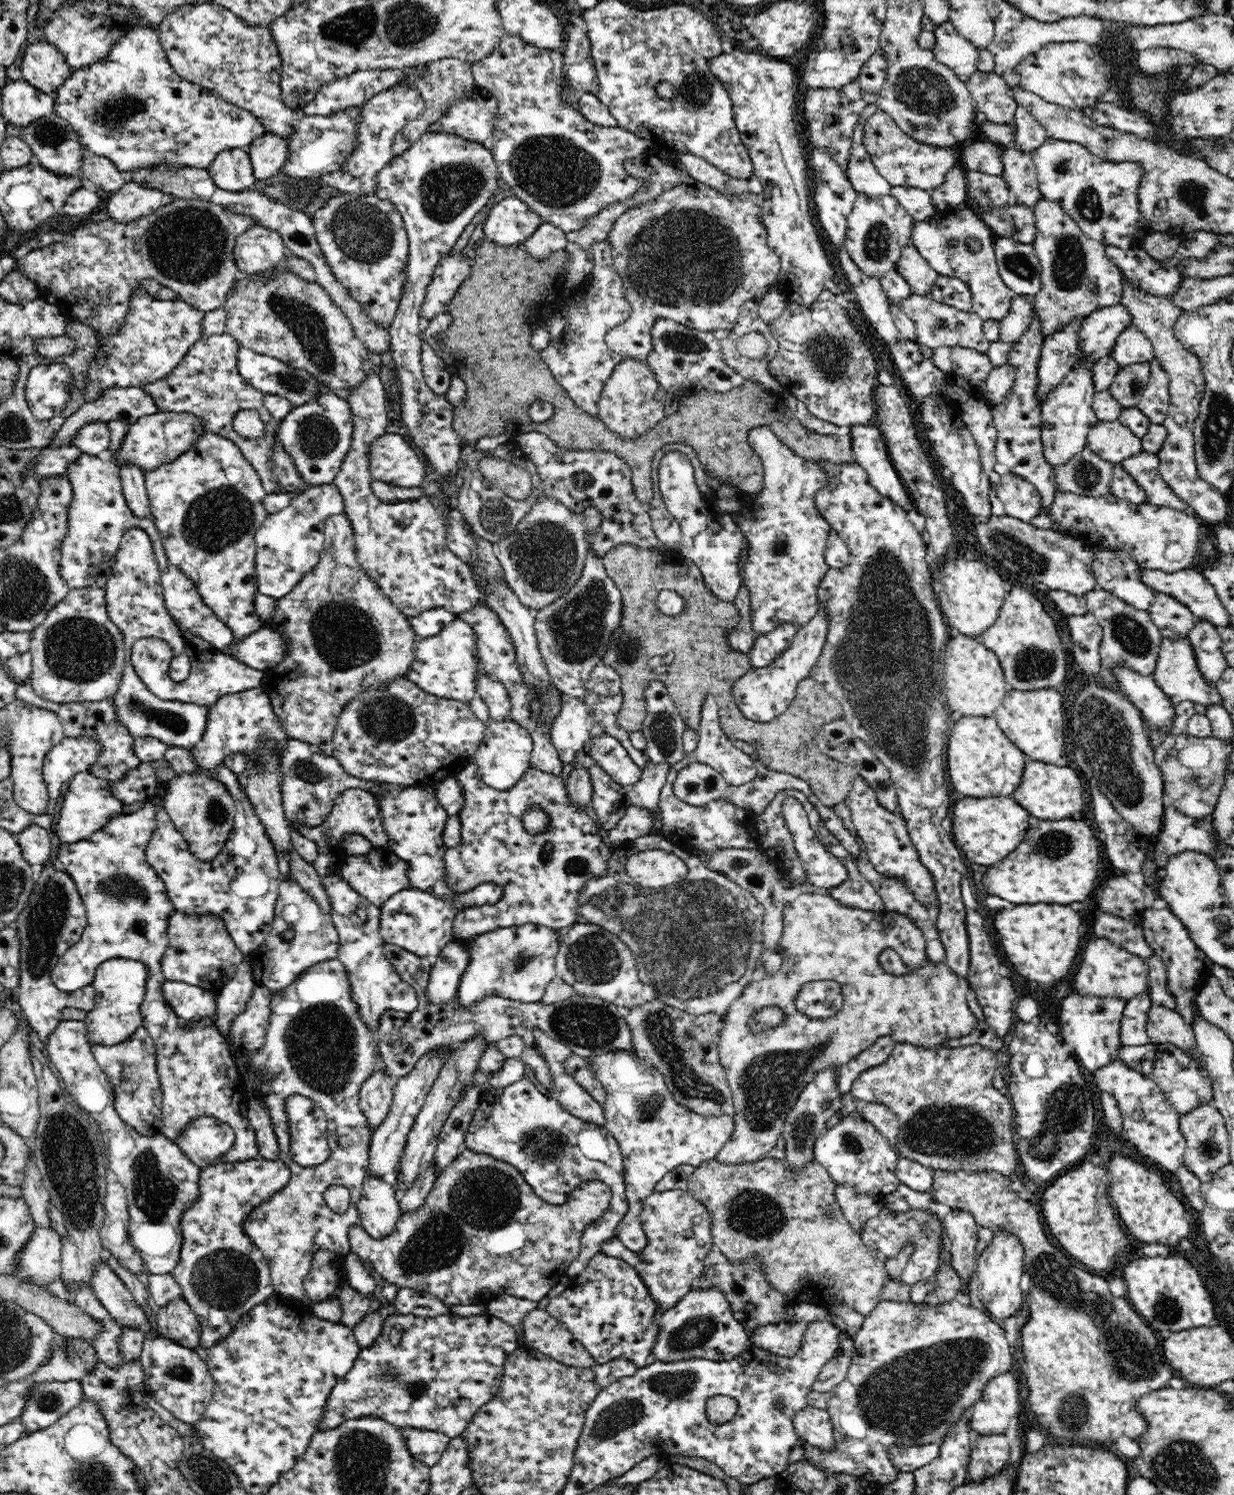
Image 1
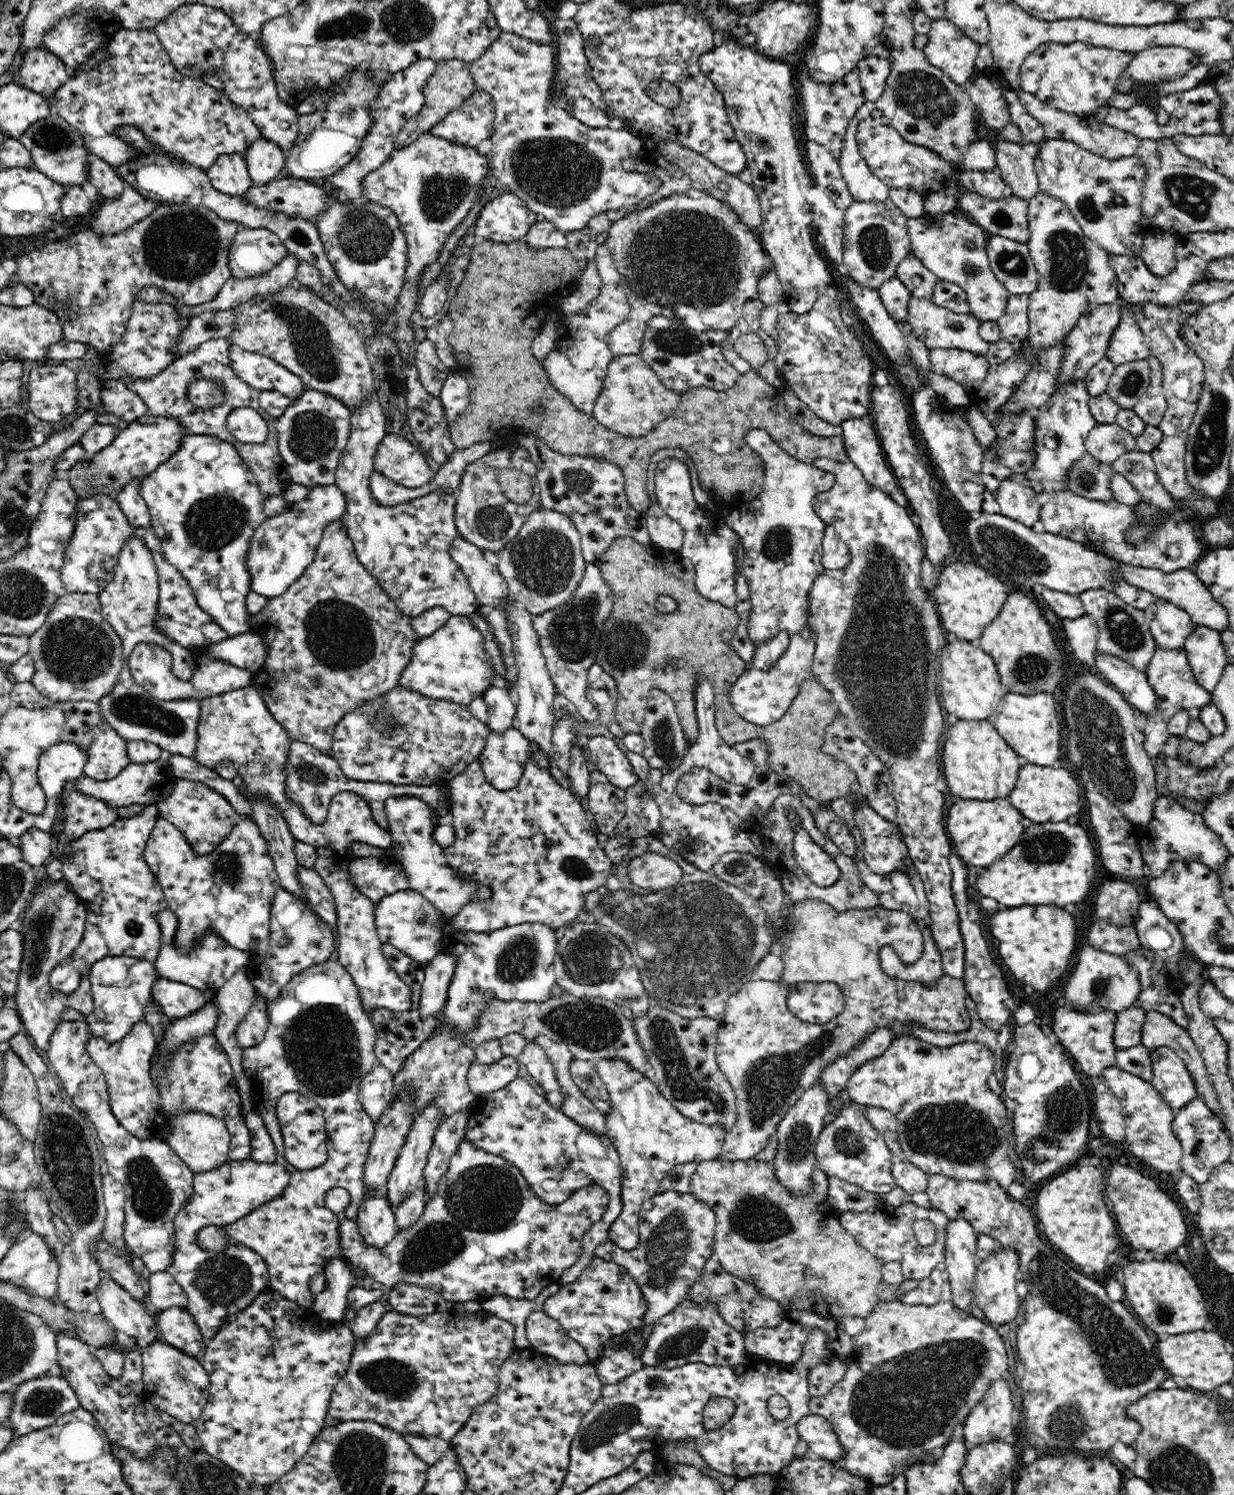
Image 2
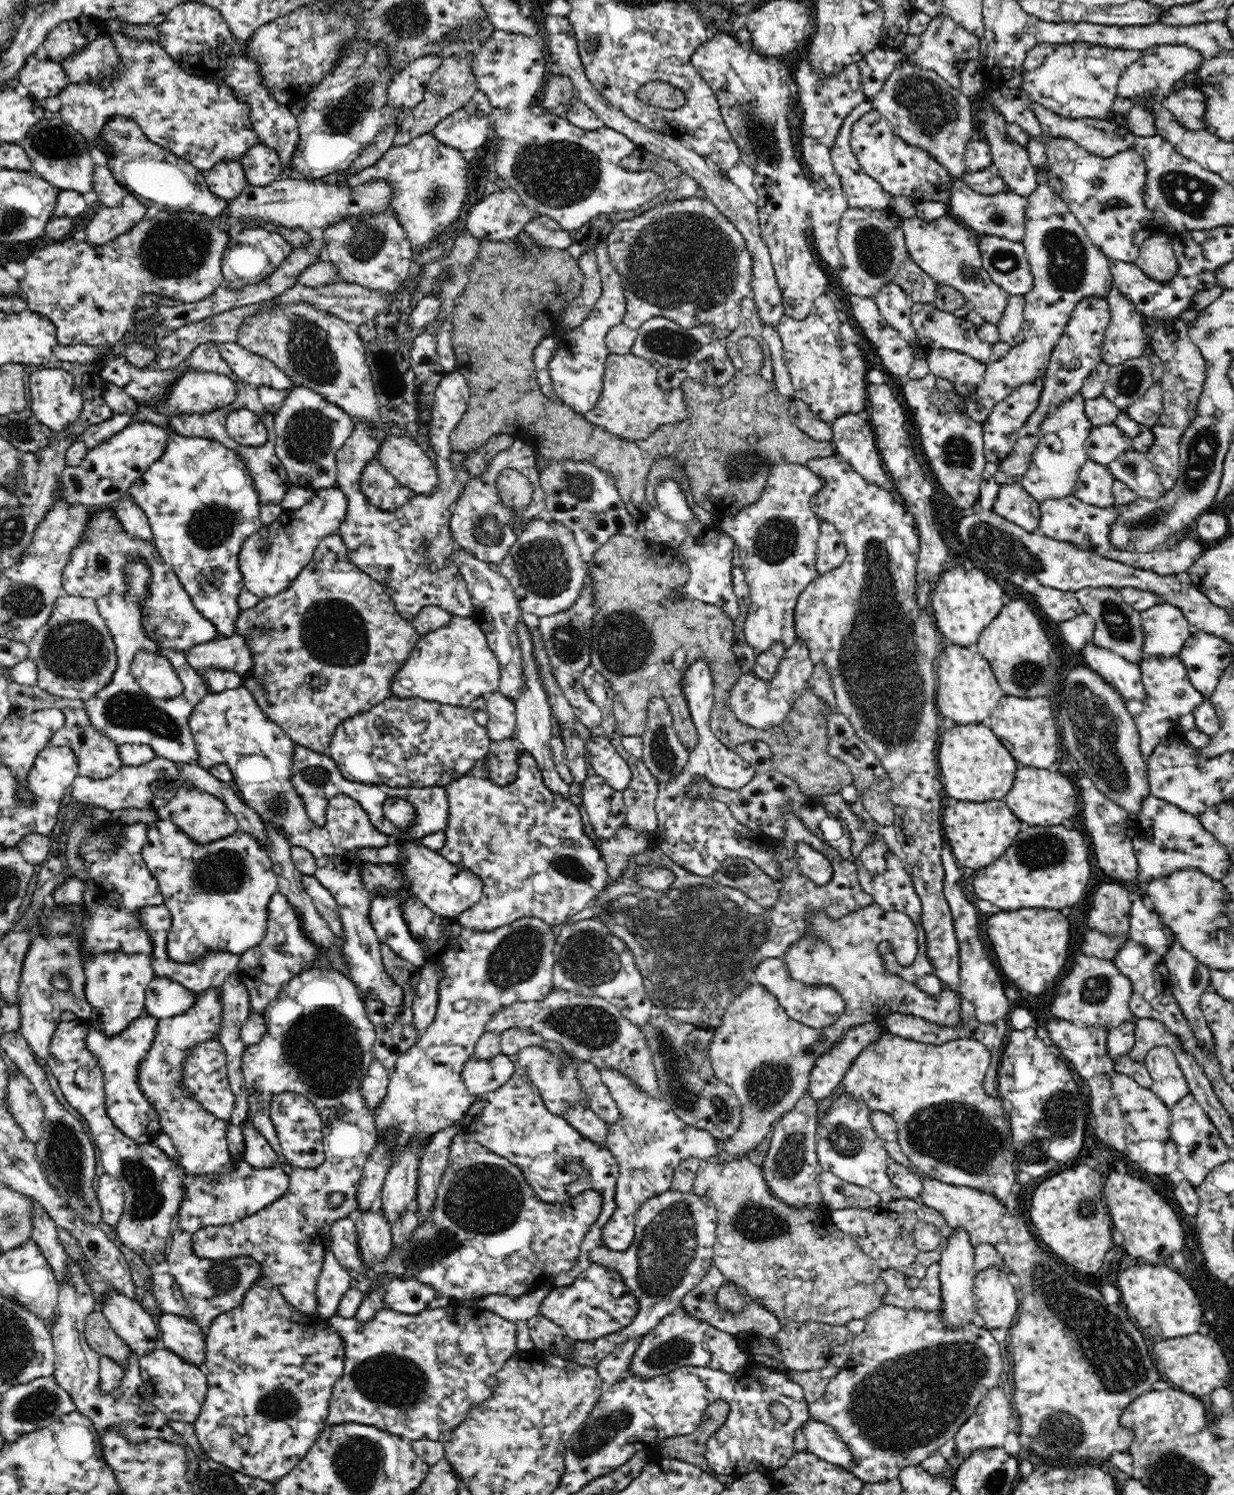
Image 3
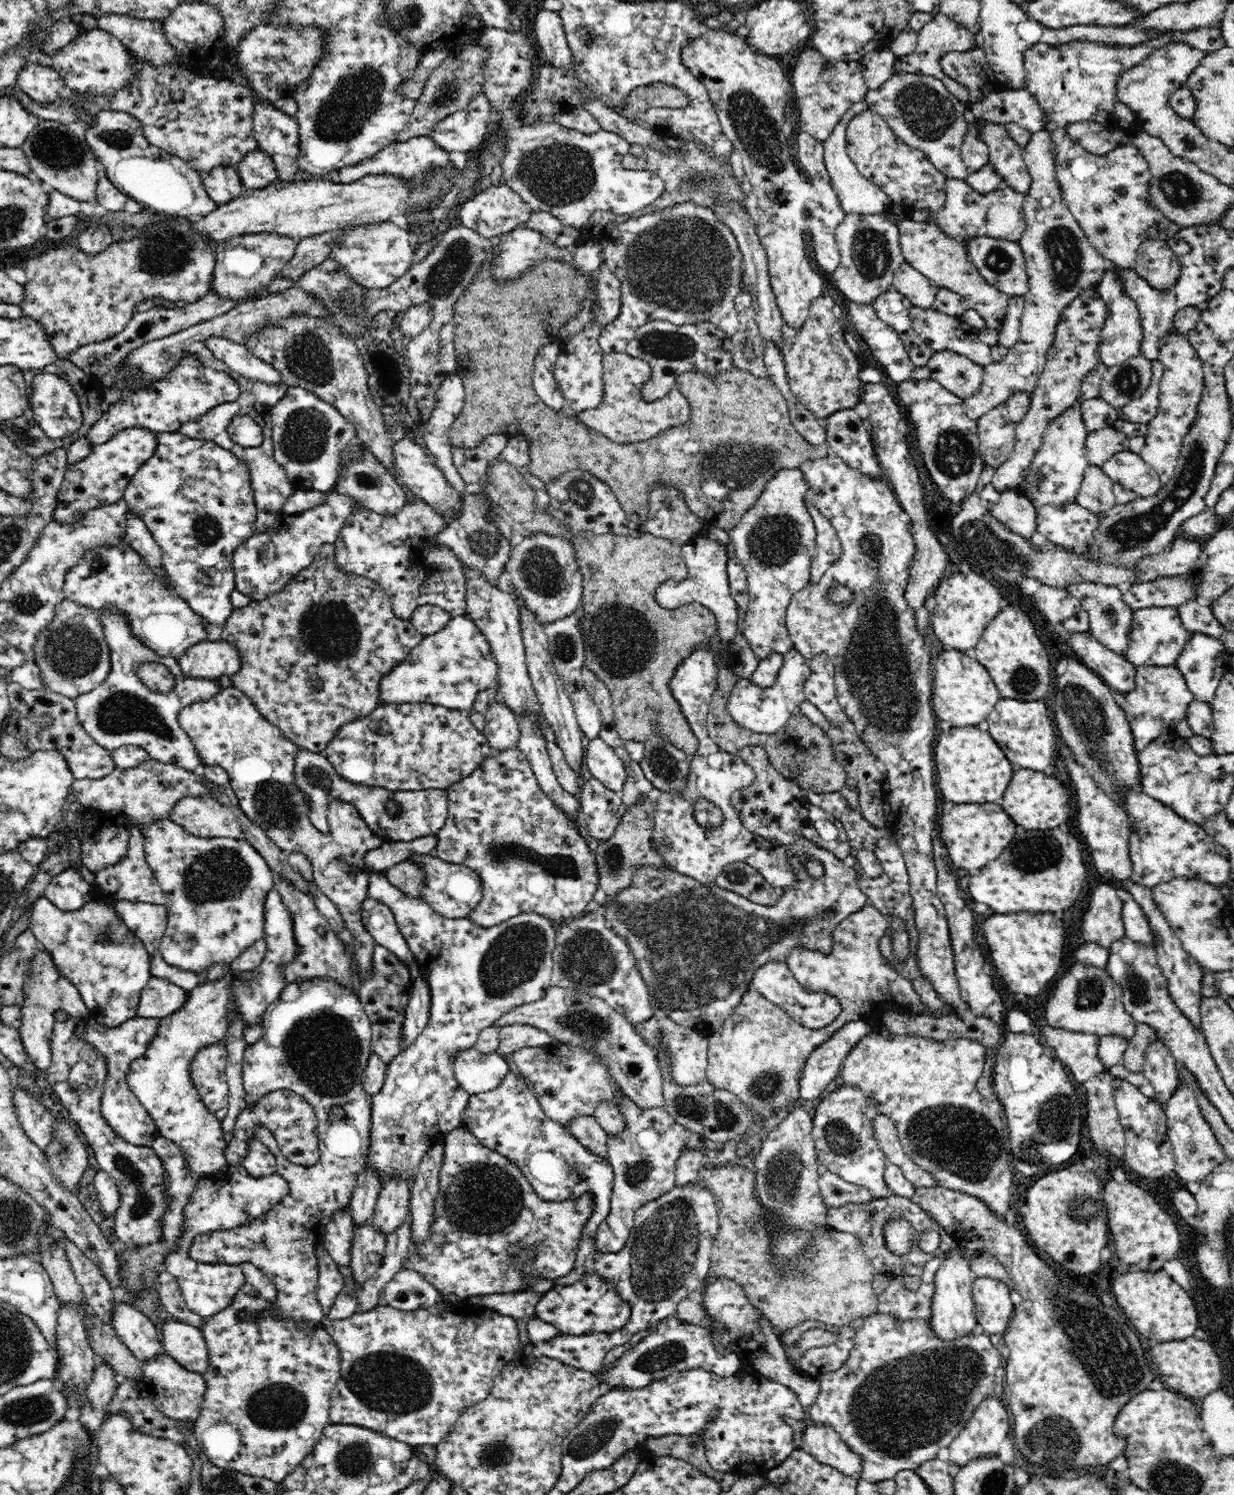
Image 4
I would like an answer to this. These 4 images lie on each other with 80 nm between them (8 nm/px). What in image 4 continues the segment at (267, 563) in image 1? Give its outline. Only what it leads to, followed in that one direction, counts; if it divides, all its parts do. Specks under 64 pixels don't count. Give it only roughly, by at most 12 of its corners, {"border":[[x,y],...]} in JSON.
{"border":[[332,489],[280,513],[231,558],[235,590],[280,592],[334,543],[355,499]]}

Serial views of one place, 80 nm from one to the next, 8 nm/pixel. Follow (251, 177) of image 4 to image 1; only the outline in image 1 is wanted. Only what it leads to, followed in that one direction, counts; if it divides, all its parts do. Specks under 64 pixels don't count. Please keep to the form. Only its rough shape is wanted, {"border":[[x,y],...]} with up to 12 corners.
{"border":[[286,137],[256,138],[249,157],[256,180],[276,176],[288,160]]}

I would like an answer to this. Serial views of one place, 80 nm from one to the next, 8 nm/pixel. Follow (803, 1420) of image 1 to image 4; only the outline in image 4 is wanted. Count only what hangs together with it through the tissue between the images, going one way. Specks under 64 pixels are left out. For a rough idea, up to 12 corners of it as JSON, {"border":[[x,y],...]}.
{"border":[[809,1424],[806,1451],[850,1478],[860,1479],[860,1455],[832,1427]]}

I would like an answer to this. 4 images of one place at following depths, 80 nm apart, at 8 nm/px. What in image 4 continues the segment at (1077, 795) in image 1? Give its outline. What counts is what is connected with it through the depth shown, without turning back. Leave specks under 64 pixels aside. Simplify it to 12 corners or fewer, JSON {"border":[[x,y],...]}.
{"border":[[1019,769],[1000,804],[1017,826],[1066,823],[1072,794],[1060,780]]}

